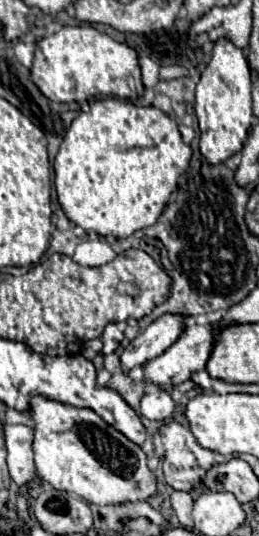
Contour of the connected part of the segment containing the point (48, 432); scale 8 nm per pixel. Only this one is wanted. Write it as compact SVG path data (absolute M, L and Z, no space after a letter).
M35 395L31 397L27 415L35 421L33 453L41 481L95 505L141 501L157 493L155 475L147 467L147 457L141 447L107 425L93 409L75 409L73 405Z

